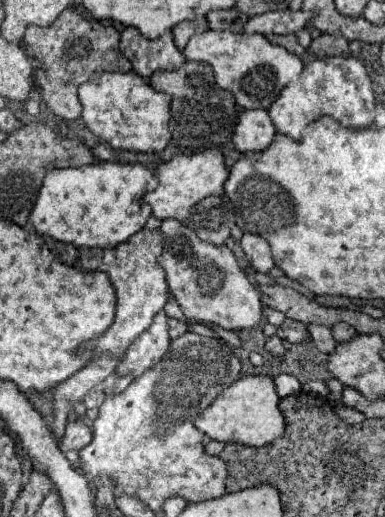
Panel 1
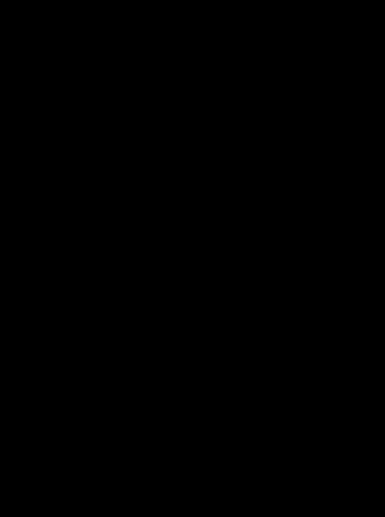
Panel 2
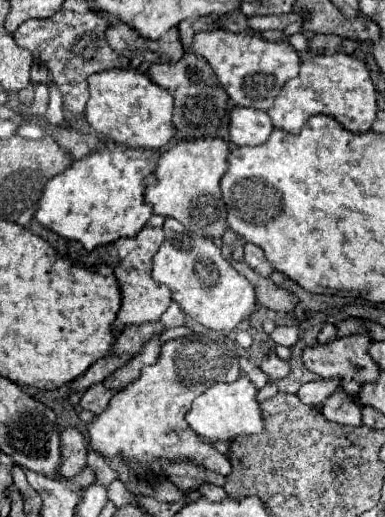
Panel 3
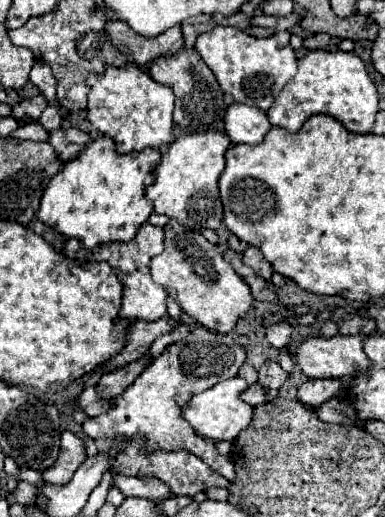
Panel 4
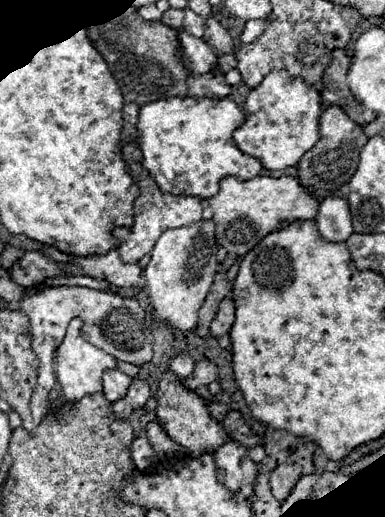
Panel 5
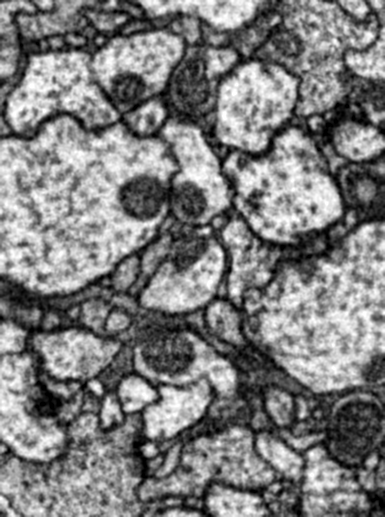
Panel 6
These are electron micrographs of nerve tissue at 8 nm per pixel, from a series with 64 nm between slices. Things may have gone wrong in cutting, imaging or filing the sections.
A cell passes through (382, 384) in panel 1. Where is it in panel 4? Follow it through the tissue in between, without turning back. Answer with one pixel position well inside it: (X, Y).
(343, 356)

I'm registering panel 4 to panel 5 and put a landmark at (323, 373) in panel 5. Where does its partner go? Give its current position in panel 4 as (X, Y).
(362, 218)

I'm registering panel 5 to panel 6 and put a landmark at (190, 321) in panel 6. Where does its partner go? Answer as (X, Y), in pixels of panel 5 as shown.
(142, 296)

